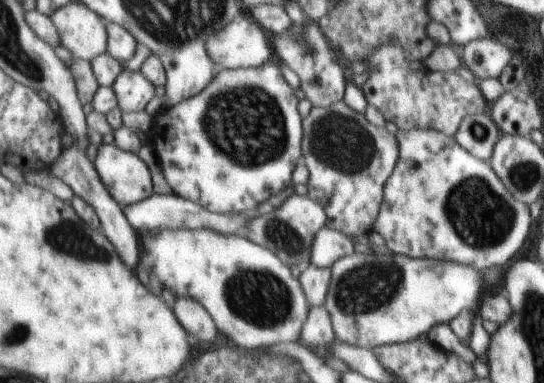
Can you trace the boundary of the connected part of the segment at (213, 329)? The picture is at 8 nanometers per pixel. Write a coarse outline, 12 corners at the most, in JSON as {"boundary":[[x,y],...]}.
{"boundary":[[178,298],[180,324],[200,342],[220,334],[212,314],[193,298]]}

